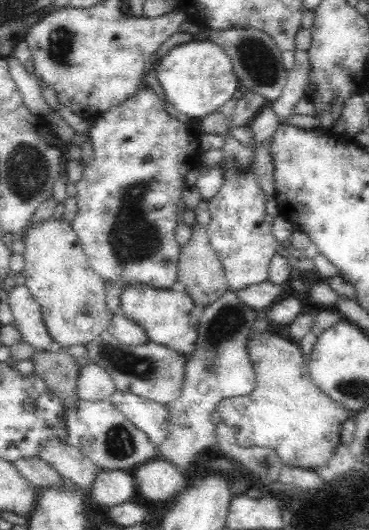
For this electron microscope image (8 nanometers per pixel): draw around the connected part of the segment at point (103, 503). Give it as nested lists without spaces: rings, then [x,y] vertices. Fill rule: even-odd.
[[[100,469],[87,496],[92,505],[102,510],[130,501],[136,494],[134,478],[129,469]]]

